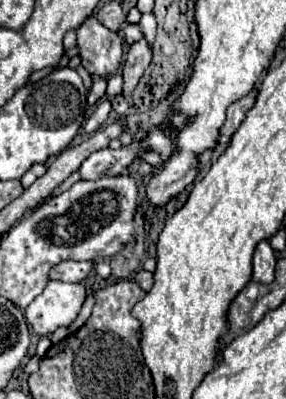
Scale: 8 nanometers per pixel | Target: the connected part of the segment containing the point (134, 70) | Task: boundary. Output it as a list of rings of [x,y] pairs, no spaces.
[[[141,39],[137,43],[131,45],[129,53],[127,53],[127,61],[123,65],[123,95],[131,95],[131,91],[137,87],[139,79],[143,77],[145,69],[151,63],[151,45]]]

